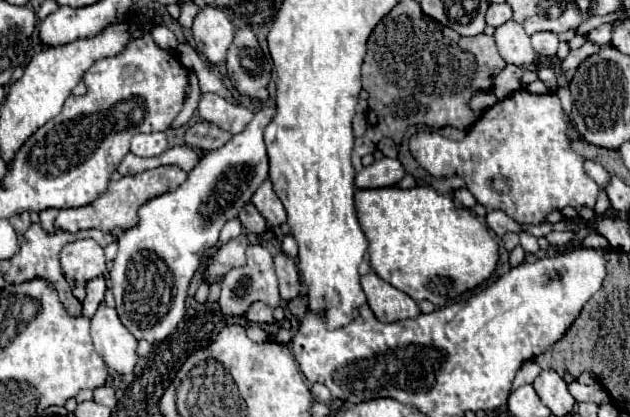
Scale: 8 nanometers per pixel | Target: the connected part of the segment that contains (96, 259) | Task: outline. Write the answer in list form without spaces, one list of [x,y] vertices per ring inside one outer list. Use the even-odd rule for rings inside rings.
[[[79,239],[67,243],[61,251],[61,269],[67,279],[75,283],[87,283],[99,275],[105,275],[105,253],[93,239]]]

